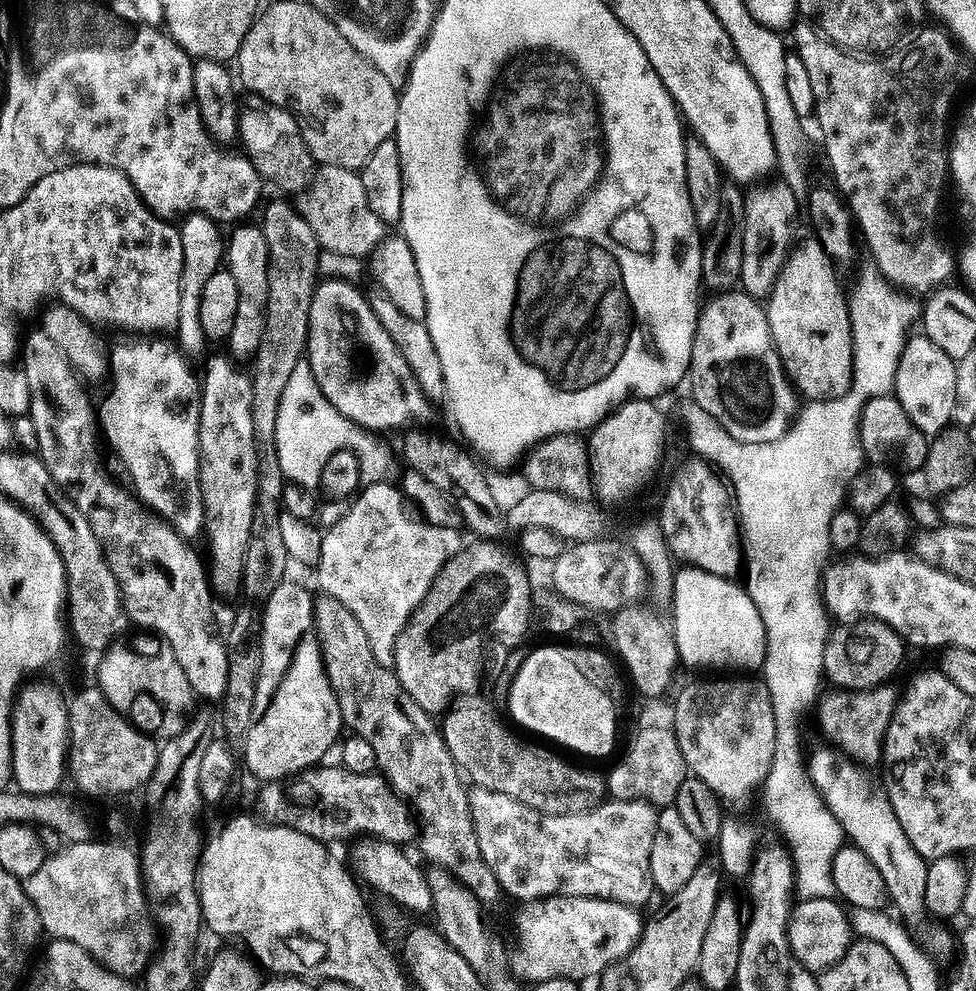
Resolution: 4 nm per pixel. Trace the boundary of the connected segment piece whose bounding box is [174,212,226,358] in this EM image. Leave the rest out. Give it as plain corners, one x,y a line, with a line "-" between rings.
200,212
185,215
179,221
180,237
182,238
182,278
180,279
180,301
178,302
178,322
174,329
178,347
185,357
203,357
204,347
209,347
210,341
202,332
202,321
198,319
198,306
202,302
202,286
206,286
206,278
221,267
226,256
226,240
218,229
217,221
211,220

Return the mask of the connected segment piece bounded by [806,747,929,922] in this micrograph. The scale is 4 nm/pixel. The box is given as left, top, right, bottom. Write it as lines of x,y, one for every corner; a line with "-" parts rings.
831,747
828,748
820,748
813,756
811,754
807,757
809,776
826,806
844,829
845,837
855,847
861,848
874,862
874,866
878,866
878,872
884,879
887,899
892,899
901,913
896,912
910,922
915,918
916,912
925,911
926,908
924,891
929,861
922,854
918,854
910,838
906,838
906,830
902,830
902,825
894,814
894,806
890,806
888,793
883,787
877,781
875,784
859,763

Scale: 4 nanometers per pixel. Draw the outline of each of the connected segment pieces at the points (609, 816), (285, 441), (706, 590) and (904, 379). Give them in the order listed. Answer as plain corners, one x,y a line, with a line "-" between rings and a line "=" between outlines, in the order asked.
479,786
468,788
470,818
478,838
478,850
486,858
486,866
500,883
501,889
519,902
545,896
597,896
619,904
641,906
654,896
650,878
650,846
654,842
657,809
646,800
614,800
597,803
583,810
566,814
545,814
500,794
=
299,362
282,392
277,418
277,452
285,481
300,483
304,488
319,489
322,466
339,448
349,448
360,463
361,485
382,484
392,472
392,456
384,440
375,440
369,429
349,416
343,416
322,392
310,366
=
691,566
683,567
676,572
675,582
672,585
672,599
670,609
674,612
672,621
673,636
679,661
694,668
728,668
724,670
752,670
759,669
765,660
767,642
765,624
753,599
747,589
731,581
729,577
718,576
712,572
=
925,334
909,335
904,341
904,349
898,362
894,395
902,410
906,410
906,414
914,422
914,426
918,426
918,430
922,430
929,438
936,436
949,425
950,415
956,406
956,361
950,354
946,354
946,350
937,340
932,340

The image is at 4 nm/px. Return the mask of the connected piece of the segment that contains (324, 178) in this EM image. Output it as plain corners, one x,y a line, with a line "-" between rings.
321,163
303,191
295,197
294,203
302,218
310,222
310,230
316,232
316,241
321,249
364,258
385,235
384,221
374,214
374,210
370,210
366,190
362,190
359,175
351,168

